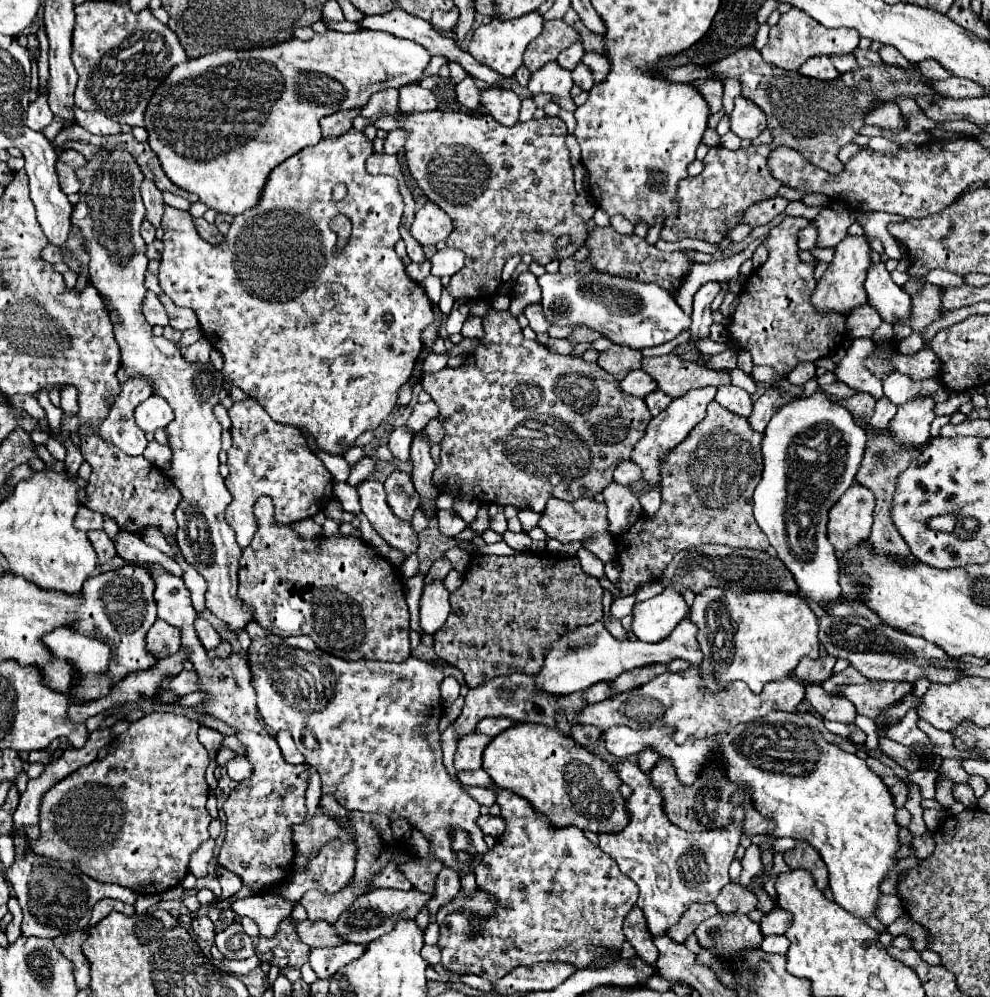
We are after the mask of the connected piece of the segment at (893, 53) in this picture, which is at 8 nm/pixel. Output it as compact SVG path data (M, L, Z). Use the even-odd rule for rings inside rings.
M883 45L881 49L879 49L879 55L881 55L881 59L885 61L885 63L889 63L889 65L897 65L897 67L911 67L911 63L909 61L905 61L905 57L897 51L897 49L893 49L893 47L889 47L889 45Z

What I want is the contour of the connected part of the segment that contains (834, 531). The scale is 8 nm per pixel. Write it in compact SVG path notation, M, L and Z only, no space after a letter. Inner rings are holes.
M859 483L849 487L843 493L841 501L833 505L833 509L829 511L827 537L833 543L837 555L843 555L847 547L855 543L869 539L873 525L873 509L873 491Z

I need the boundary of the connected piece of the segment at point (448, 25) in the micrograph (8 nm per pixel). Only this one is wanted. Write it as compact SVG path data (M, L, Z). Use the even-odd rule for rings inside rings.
M453 7L449 13L433 13L433 21L429 21L433 27L439 27L439 29L453 29L455 23L459 19L459 9Z

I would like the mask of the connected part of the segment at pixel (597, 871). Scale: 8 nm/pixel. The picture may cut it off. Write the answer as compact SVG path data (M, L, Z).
M499 789L497 803L507 829L497 839L497 845L487 851L483 861L475 867L477 887L493 893L499 901L497 913L489 917L477 935L473 935L473 927L469 925L469 913L459 911L445 917L439 937L443 967L455 973L475 973L483 979L497 981L511 971L511 965L531 965L531 961L561 961L583 969L597 957L619 951L621 943L625 941L621 925L629 913L629 907L633 907L637 901L637 885L633 885L633 881L617 869L615 861L607 853L585 839L581 829L573 825L551 825L547 815L541 815L527 799L511 791Z

